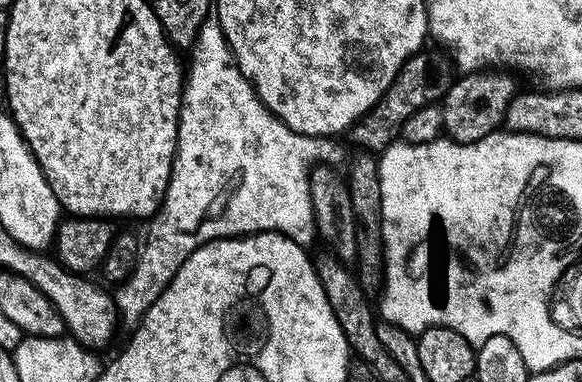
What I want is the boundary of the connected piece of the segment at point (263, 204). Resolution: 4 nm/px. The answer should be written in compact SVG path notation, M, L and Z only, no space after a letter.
M217 16L207 17L204 24L198 28L198 38L193 43L192 52L194 52L194 62L188 65L188 72L184 77L182 110L178 116L178 146L174 152L174 166L170 172L166 198L162 201L161 209L154 214L149 222L149 225L151 224L150 242L147 245L145 242L144 248L141 250L136 271L127 281L123 281L117 286L117 311L123 326L124 324L130 325L129 327L137 326L143 315L148 311L148 307L152 307L152 303L156 303L156 299L160 299L160 295L166 290L168 283L172 283L176 271L180 271L180 267L188 259L188 255L192 255L192 251L196 251L201 245L207 245L209 241L245 237L248 233L283 233L286 237L291 237L297 245L310 247L310 244L316 241L316 214L314 212L314 200L310 194L310 175L312 172L310 161L318 161L314 163L334 163L334 160L338 157L338 149L333 145L335 142L331 138L309 137L303 133L292 131L281 119L267 109L264 102L258 97L253 85L250 84L249 79L238 70L234 55L230 52L230 45L227 43L222 30L222 24L218 22Z

